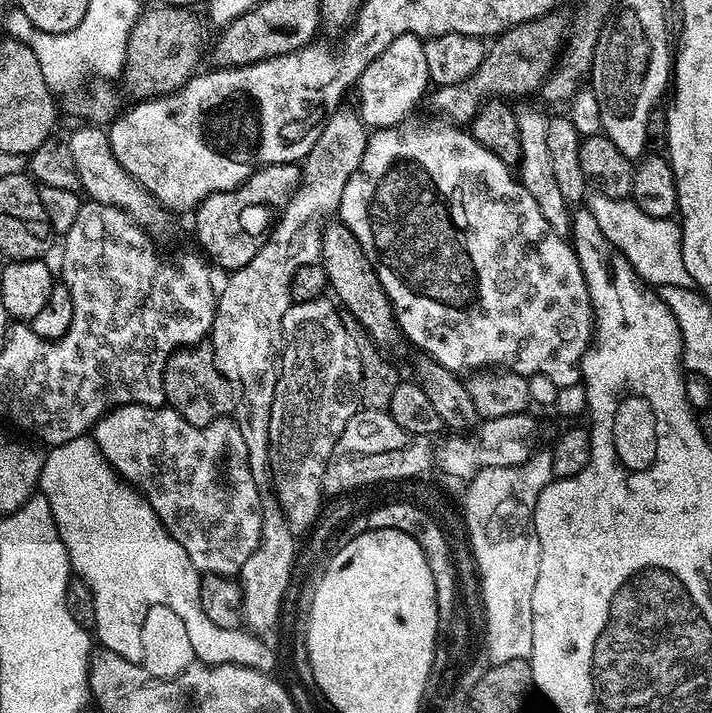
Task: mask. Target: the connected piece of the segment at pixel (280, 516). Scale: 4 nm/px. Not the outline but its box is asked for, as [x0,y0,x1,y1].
[238,498,298,634]

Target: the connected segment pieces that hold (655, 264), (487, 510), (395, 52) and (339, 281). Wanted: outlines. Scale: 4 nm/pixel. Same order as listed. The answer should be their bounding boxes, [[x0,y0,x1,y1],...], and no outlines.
[[586,194,693,289],[462,450,552,664],[354,34,429,129],[318,222,402,350]]

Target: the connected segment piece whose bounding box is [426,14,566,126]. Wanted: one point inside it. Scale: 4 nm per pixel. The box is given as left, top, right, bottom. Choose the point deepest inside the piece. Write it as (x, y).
(518, 61)

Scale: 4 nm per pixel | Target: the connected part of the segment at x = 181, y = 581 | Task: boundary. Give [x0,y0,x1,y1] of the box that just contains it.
[38,435,278,673]

